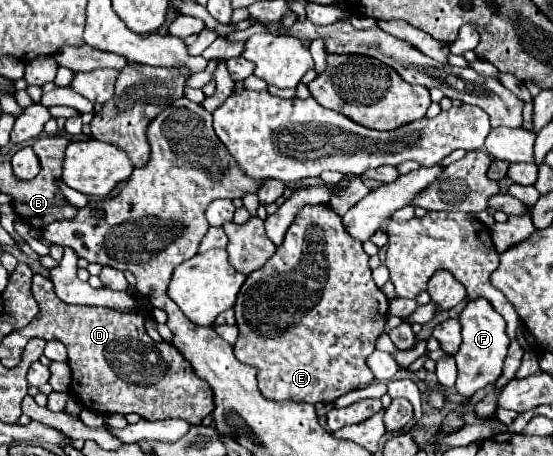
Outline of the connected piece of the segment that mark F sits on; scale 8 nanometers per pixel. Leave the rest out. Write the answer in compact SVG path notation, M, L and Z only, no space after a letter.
M483 298L469 302L459 322L461 322L461 332L463 332L463 342L461 342L459 352L455 354L455 360L457 360L455 388L463 398L471 398L475 392L485 388L487 384L493 384L499 378L503 370L503 360L507 356L509 338L505 334L505 320L499 318L493 306L489 306L489 302Z

